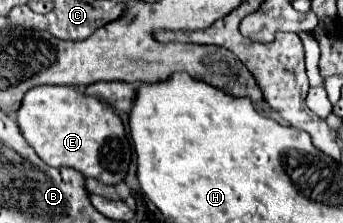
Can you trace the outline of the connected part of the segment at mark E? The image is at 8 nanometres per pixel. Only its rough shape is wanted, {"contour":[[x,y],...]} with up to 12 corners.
{"contour":[[67,85],[33,87],[17,111],[51,167],[107,185],[127,175],[123,121]]}

